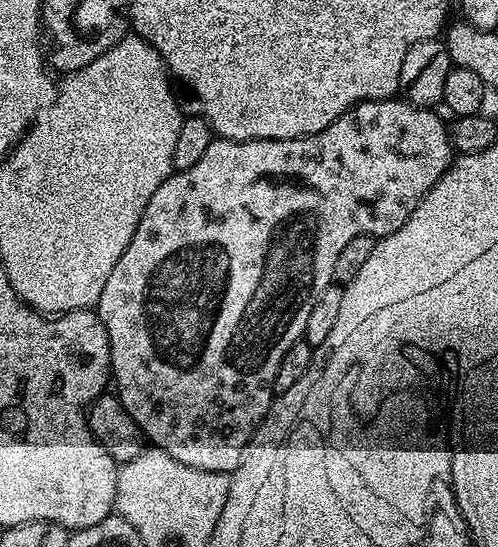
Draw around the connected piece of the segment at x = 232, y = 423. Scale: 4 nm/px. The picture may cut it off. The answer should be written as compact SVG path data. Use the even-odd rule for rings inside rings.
M400 97L368 99L331 121L327 129L307 137L252 139L242 143L217 137L191 169L169 175L167 181L155 189L151 201L147 201L147 209L143 209L143 217L139 217L139 229L135 229L131 245L123 249L123 257L119 257L115 269L111 269L111 277L107 277L107 285L103 285L95 308L107 329L111 379L115 387L117 383L115 394L152 446L163 449L163 453L171 453L175 461L183 461L183 465L191 465L191 469L223 475L237 468L243 449L273 404L272 385L279 361L283 361L283 353L304 336L311 308L334 282L335 261L347 241L360 235L380 237L395 233L453 162L455 152L449 141L449 128L437 113L433 109L413 107Z

